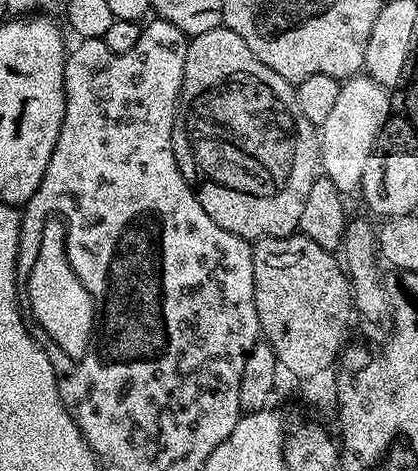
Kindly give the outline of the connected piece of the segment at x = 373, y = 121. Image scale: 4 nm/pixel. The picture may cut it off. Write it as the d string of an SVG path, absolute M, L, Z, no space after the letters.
M357 75L347 78L338 91L338 99L330 115L318 127L319 168L323 176L334 183L341 195L355 194L362 183L362 170L370 157L372 144L380 128L393 116L389 90L379 85L372 77Z

